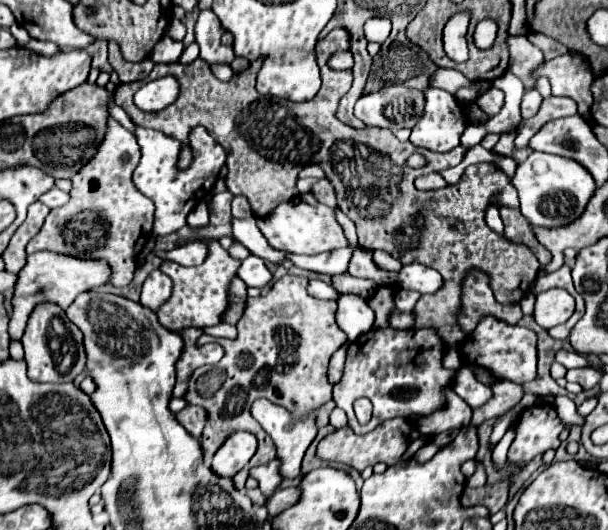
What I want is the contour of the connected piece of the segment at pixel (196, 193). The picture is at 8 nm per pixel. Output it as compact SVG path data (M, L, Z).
M137 126L137 142L141 146L141 162L135 168L133 182L137 190L143 192L155 204L153 232L157 236L167 236L179 230L181 226L185 226L187 214L195 208L195 204L199 204L199 200L205 200L207 194L211 194L227 154L225 154L225 148L203 126L197 126L191 132L193 164L189 166L189 170L177 168L177 158L181 150L181 144L177 140L171 140L169 136L163 136L161 132Z

